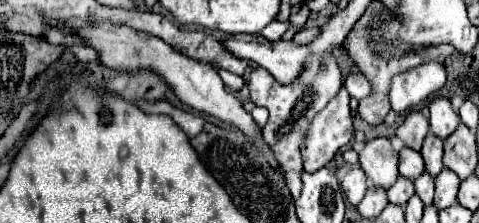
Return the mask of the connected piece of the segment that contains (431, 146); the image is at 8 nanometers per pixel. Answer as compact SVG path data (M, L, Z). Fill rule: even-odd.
M430 132L426 136L426 142L424 142L420 152L422 152L422 158L424 158L426 170L432 176L436 176L442 170L442 140Z

